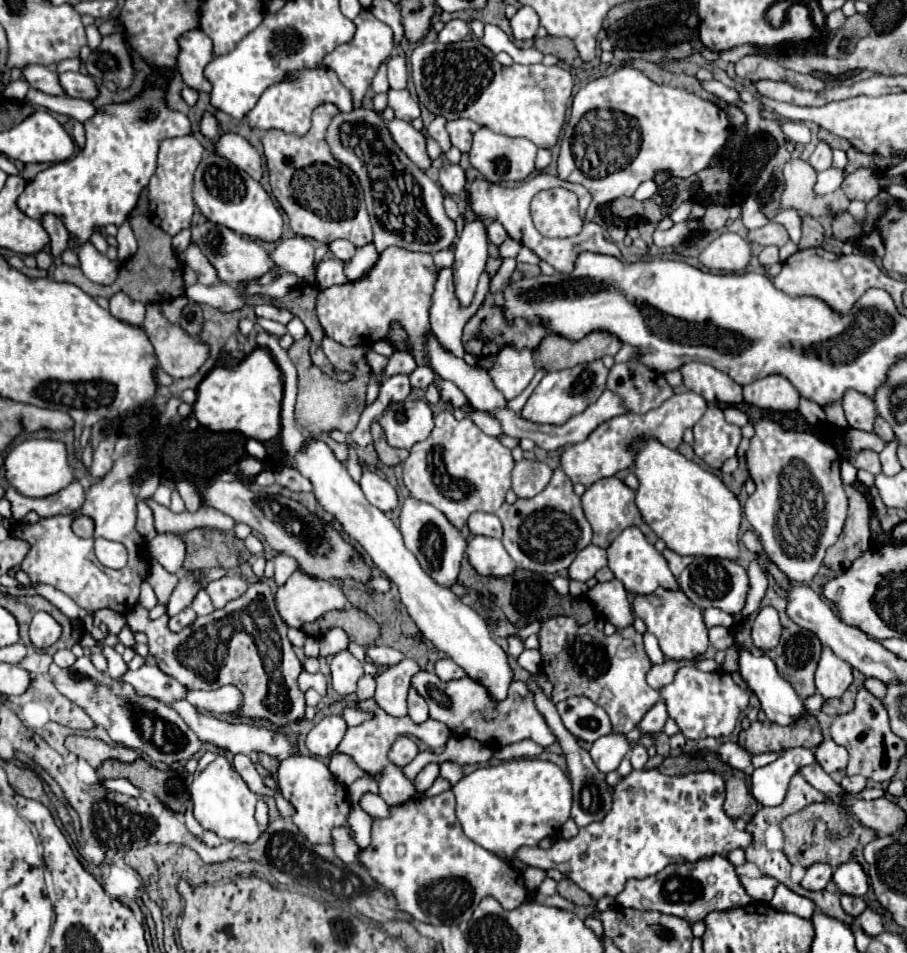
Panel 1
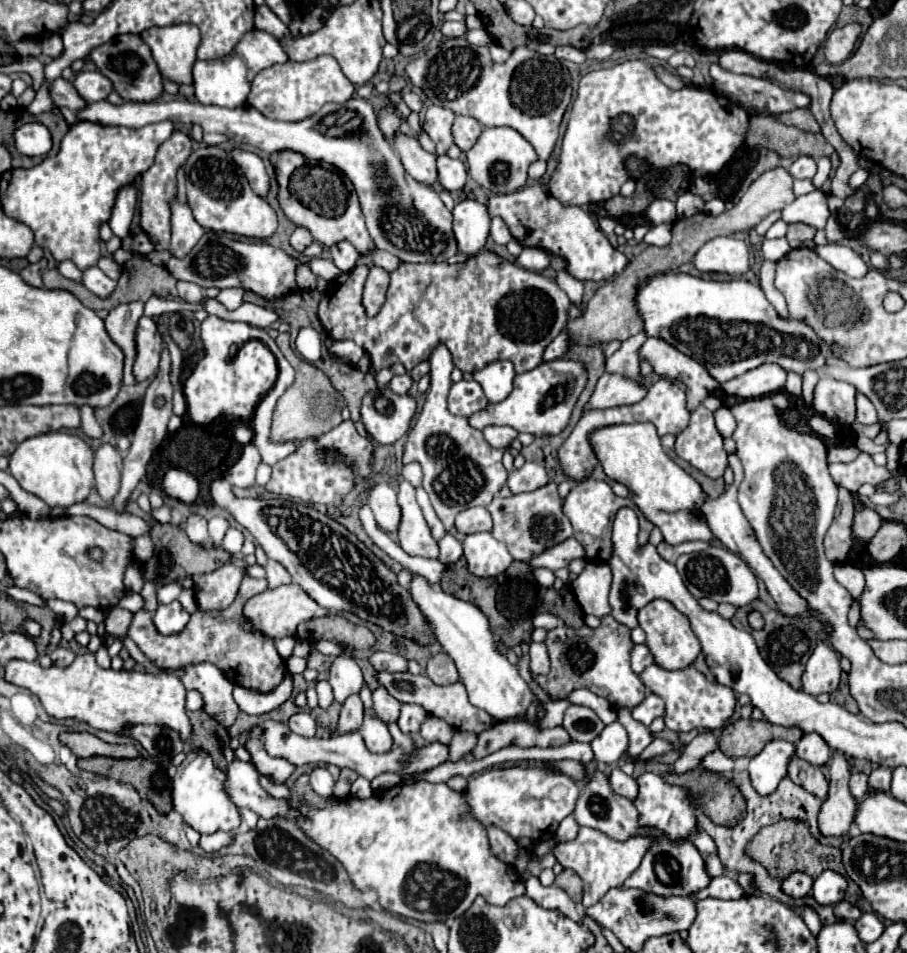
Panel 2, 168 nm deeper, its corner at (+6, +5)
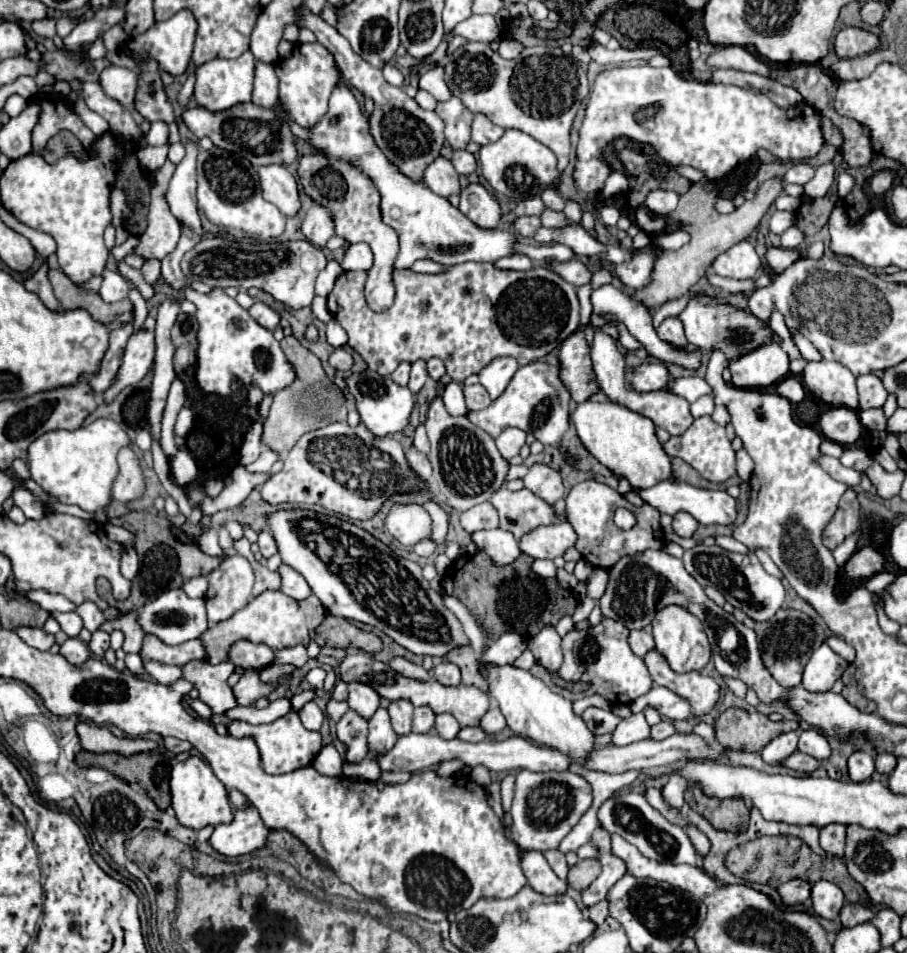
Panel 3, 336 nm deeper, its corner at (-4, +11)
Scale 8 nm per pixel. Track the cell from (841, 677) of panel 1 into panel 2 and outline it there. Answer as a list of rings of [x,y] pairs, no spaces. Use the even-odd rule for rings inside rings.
[[[820,641],[806,663],[806,671],[802,675],[802,691],[808,695],[832,693],[840,683],[840,661],[836,651]]]

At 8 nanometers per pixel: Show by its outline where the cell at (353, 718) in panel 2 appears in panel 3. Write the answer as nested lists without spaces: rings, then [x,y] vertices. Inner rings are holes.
[[[348,711],[336,725],[336,737],[346,745],[346,759],[350,763],[358,763],[366,757],[366,735],[368,735],[368,721],[360,719],[356,711]]]

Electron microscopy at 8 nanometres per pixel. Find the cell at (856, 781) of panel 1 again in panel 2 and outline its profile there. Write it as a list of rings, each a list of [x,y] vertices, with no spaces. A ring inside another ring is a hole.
[[[854,773],[854,775],[850,777],[850,793],[852,793],[856,799],[864,797],[864,795],[868,793],[868,775],[864,775],[864,773]]]

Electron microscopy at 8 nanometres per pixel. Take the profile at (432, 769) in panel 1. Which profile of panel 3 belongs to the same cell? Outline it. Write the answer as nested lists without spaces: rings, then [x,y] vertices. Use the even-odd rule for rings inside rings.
[[[464,727],[464,729],[458,733],[458,739],[470,741],[470,743],[478,743],[478,741],[484,741],[484,739],[486,739],[486,733],[484,733],[482,727]]]

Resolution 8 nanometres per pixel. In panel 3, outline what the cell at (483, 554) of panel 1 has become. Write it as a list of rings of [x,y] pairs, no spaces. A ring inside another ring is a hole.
[[[504,529],[476,531],[472,533],[472,541],[478,545],[478,549],[486,551],[496,565],[508,565],[520,555],[518,541],[510,531]]]

